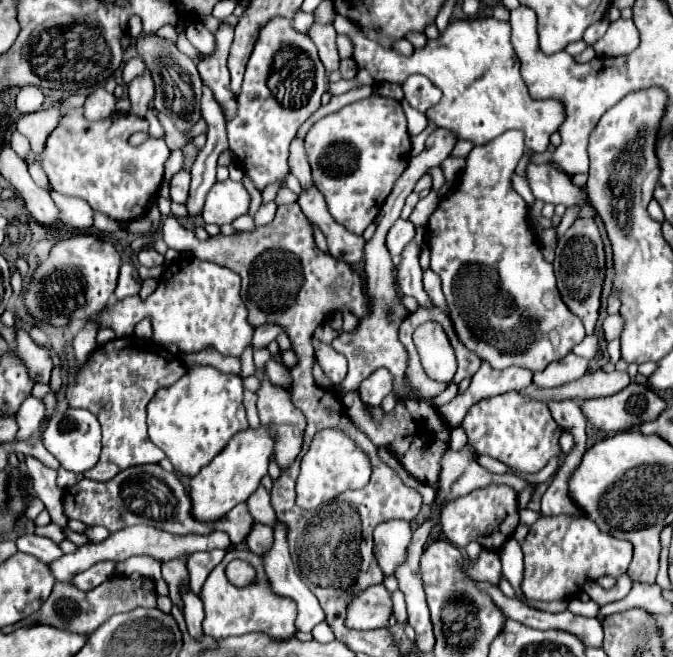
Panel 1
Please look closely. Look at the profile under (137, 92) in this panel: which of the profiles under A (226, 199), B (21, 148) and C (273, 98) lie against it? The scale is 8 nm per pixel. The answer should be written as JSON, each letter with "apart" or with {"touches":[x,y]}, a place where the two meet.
{"A":"apart","B":"apart","C":"apart"}

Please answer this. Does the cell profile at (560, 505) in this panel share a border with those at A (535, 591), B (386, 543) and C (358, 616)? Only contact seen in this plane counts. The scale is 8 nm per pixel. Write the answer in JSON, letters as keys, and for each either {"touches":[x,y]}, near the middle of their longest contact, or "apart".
{"A":{"touches":[561,514]},"B":"apart","C":"apart"}

